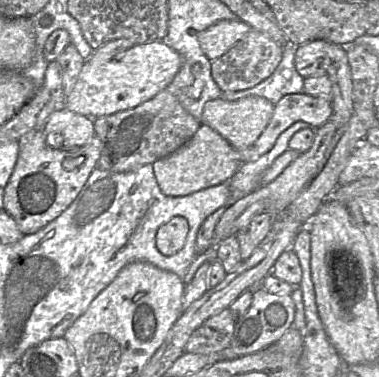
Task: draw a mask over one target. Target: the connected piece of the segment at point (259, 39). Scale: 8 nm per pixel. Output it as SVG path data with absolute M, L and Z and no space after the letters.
M251 29L225 54L211 62L211 74L222 91L240 91L256 86L277 68L283 56L283 46L264 33Z

